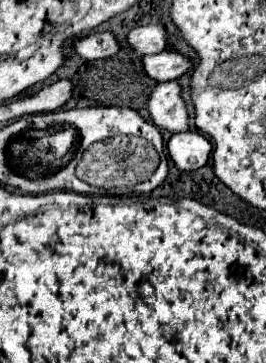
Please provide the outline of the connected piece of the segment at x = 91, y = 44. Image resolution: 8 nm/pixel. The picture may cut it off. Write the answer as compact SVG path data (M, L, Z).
M105 31L105 33L91 33L89 37L79 39L75 43L75 51L83 59L93 61L93 59L107 59L117 55L121 51L121 45L113 33Z

